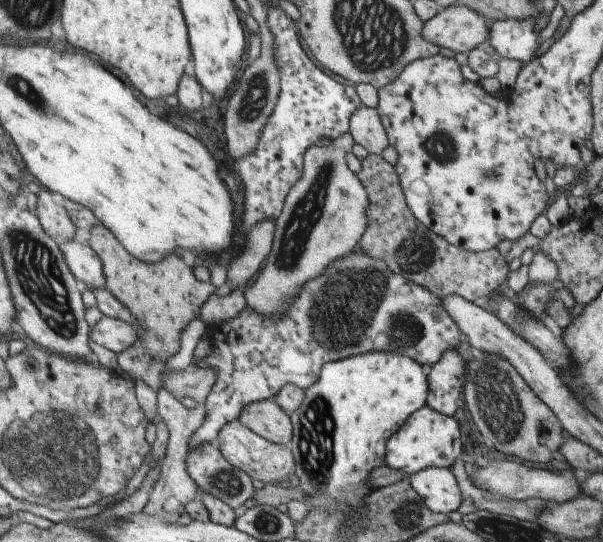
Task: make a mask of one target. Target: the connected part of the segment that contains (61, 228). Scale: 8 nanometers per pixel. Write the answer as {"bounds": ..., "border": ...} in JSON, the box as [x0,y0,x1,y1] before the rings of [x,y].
{"bounds":[37,190,77,243],"border":[[[41,190],[37,196],[37,214],[47,234],[60,243],[74,240],[77,226],[67,208],[57,204],[47,190]]]}

